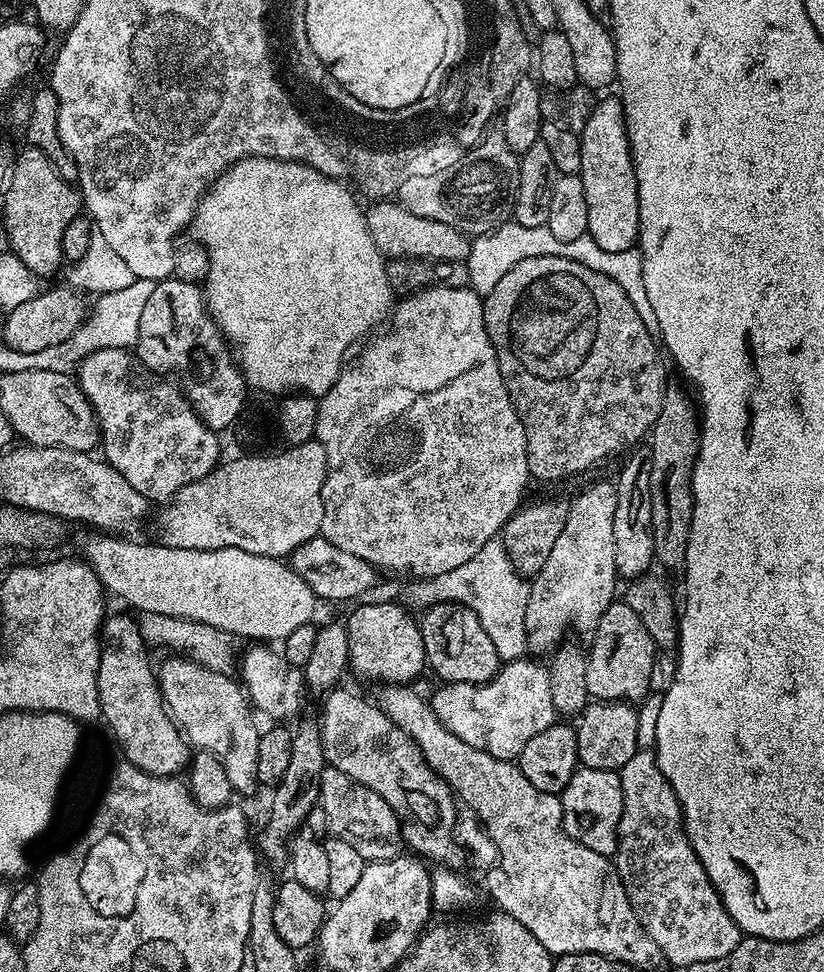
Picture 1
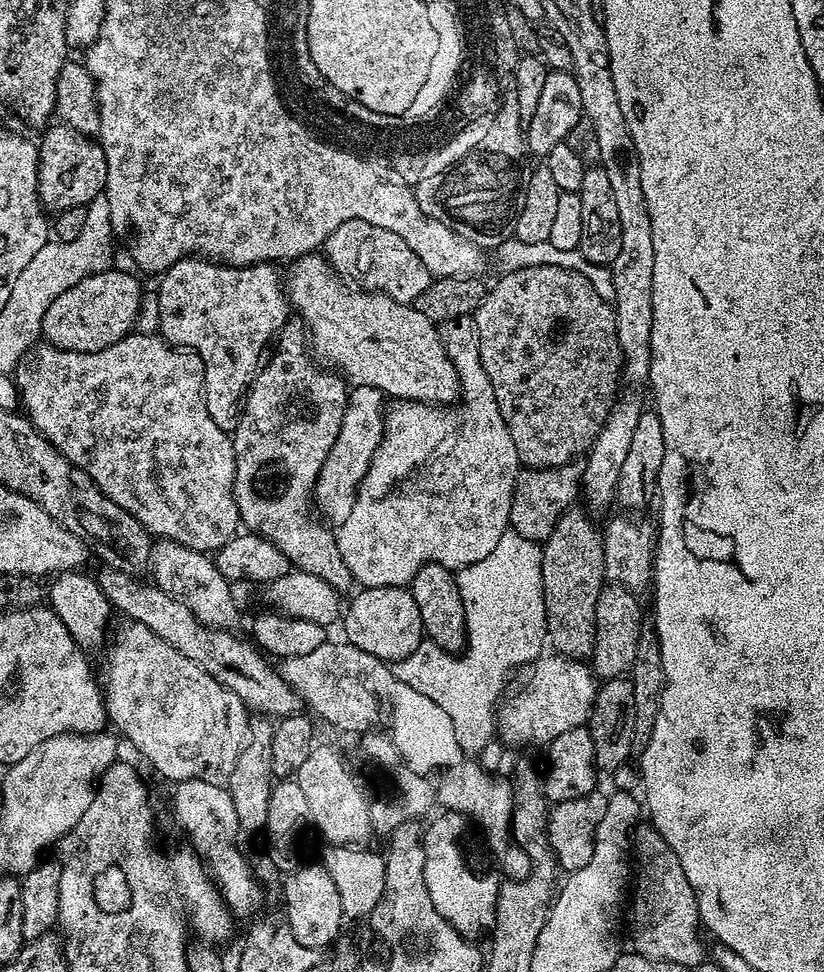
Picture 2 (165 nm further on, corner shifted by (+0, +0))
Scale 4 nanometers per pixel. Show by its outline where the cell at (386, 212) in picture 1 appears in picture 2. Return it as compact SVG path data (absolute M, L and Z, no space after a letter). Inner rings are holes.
M342 222L334 234L326 237L322 252L341 277L351 278L365 289L394 298L394 302L415 305L434 279L426 262L422 262L422 258L418 258L418 254L414 254L414 250L410 250L410 246L406 246L398 234L394 234L394 230L386 230L386 226L374 226L374 222Z

